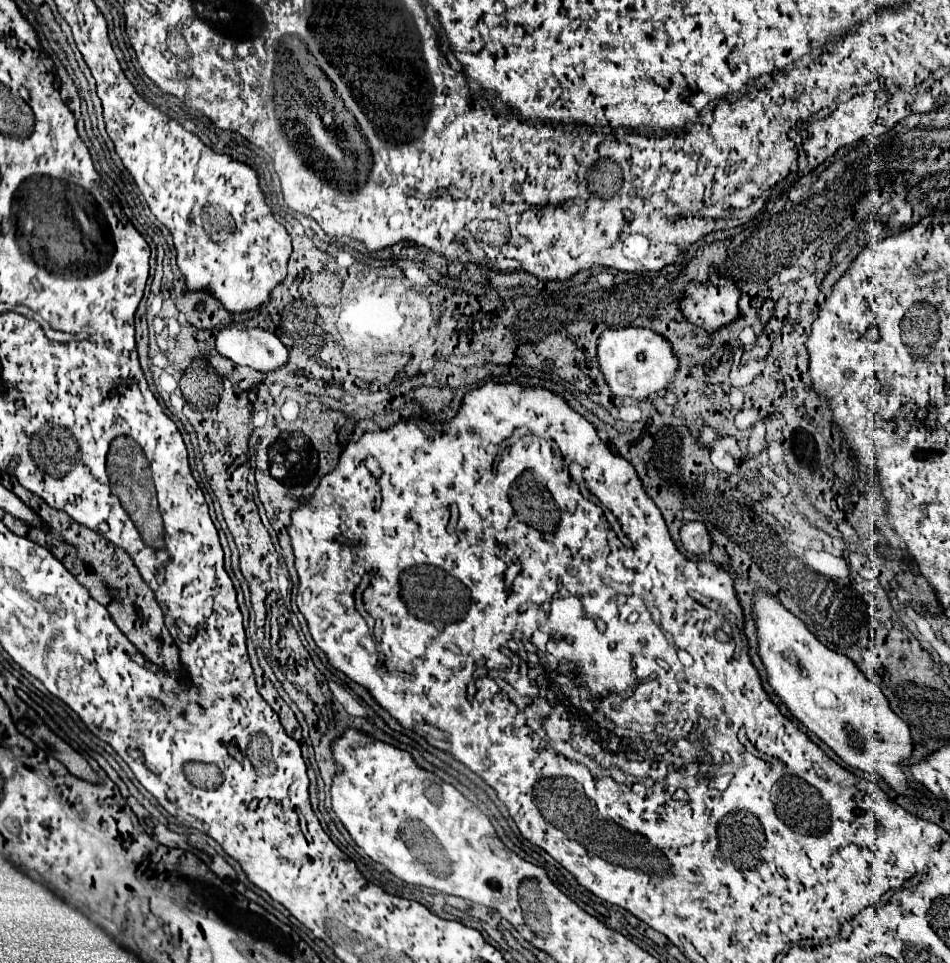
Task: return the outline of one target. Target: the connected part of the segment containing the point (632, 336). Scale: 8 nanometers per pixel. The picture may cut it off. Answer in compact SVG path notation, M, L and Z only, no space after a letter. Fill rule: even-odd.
M619 328L619 330L605 330L597 342L597 362L599 370L611 388L611 392L619 398L635 398L647 400L665 392L677 374L679 358L673 354L671 342L649 330L649 328Z

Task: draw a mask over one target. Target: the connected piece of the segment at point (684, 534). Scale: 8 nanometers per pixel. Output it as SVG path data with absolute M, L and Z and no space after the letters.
M685 522L685 526L681 526L681 544L689 554L695 556L703 556L709 554L709 530L705 530L705 526L701 526L701 522Z

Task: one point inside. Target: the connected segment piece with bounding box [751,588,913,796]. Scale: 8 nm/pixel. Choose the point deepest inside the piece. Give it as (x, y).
(826, 692)

